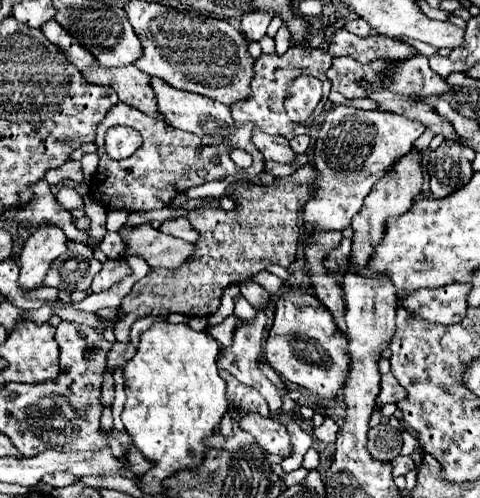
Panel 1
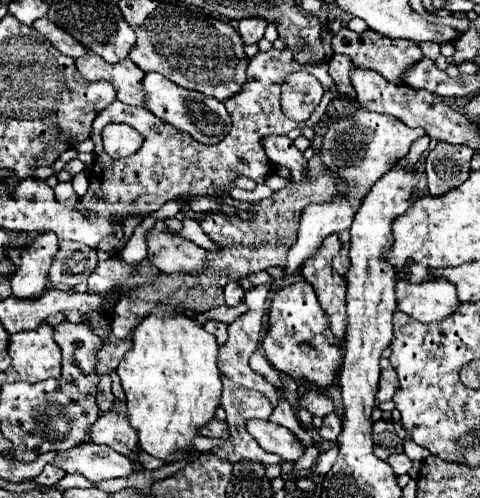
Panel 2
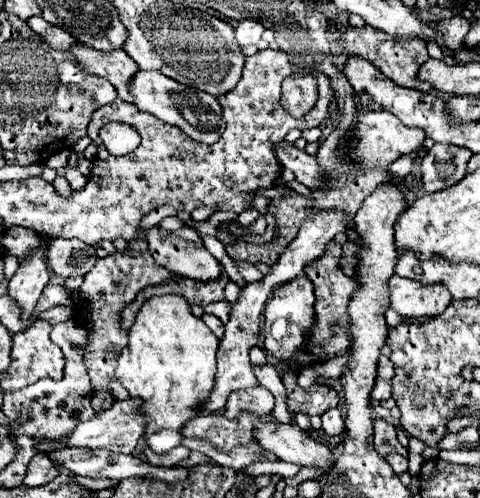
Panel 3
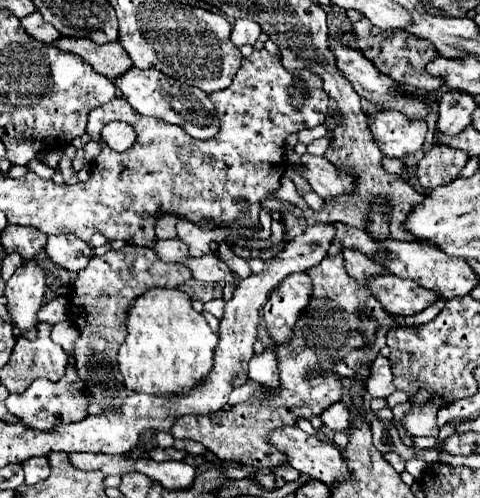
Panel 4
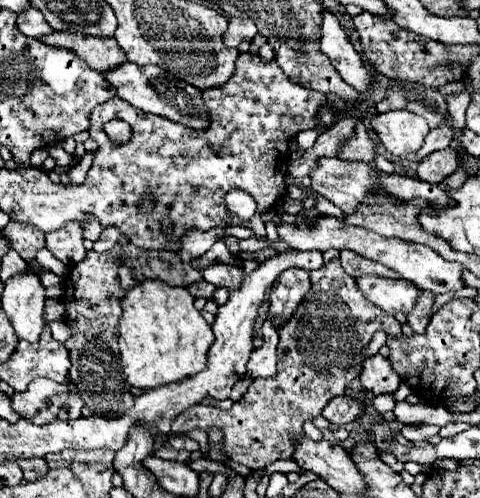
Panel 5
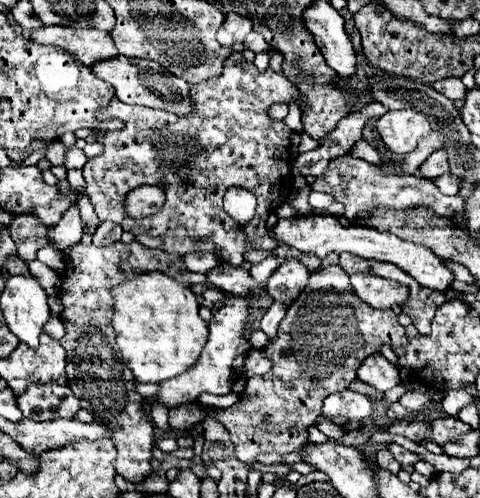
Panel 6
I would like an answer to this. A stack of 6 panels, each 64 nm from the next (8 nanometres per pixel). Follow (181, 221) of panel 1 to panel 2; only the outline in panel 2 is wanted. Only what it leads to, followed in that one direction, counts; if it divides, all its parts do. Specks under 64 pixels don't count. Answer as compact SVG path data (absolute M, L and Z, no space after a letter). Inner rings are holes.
M184 218L182 224L184 224L184 226L182 226L178 232L174 232L174 234L180 234L180 236L184 236L186 240L192 240L194 244L202 246L202 248L208 250L208 252L220 252L220 248L202 232L202 228L200 228L200 224L198 224L196 220Z

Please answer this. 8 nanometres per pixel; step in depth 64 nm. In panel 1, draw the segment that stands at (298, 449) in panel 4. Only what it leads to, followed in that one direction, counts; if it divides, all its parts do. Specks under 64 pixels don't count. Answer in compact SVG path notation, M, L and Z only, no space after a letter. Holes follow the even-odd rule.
M234 404L230 408L230 416L234 422L238 422L242 430L252 434L256 442L262 448L266 448L266 452L282 454L282 456L290 454L290 436L284 424L260 414L242 414Z

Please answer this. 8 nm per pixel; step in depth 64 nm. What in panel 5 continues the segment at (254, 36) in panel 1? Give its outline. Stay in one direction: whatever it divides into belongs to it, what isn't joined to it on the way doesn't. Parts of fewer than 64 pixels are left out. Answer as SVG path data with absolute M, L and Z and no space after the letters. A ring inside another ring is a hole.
M232 18L224 34L224 44L228 48L236 48L240 42L252 42L256 32L258 28L250 18Z

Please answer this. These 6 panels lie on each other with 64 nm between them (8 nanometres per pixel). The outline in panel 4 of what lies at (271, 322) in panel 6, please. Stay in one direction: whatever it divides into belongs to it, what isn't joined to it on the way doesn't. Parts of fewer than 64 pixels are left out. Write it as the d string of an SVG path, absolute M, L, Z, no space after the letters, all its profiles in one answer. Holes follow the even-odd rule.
M264 350L262 354L250 360L250 378L266 388L278 388L278 366L276 354L272 350Z

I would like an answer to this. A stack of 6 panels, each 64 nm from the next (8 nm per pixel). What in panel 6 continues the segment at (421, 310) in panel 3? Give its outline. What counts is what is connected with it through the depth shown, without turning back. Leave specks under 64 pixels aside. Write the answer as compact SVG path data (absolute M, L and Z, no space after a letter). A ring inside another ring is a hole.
M354 274L350 276L354 292L372 308L394 308L394 306L404 306L408 300L408 286L386 280L380 276L372 274Z

